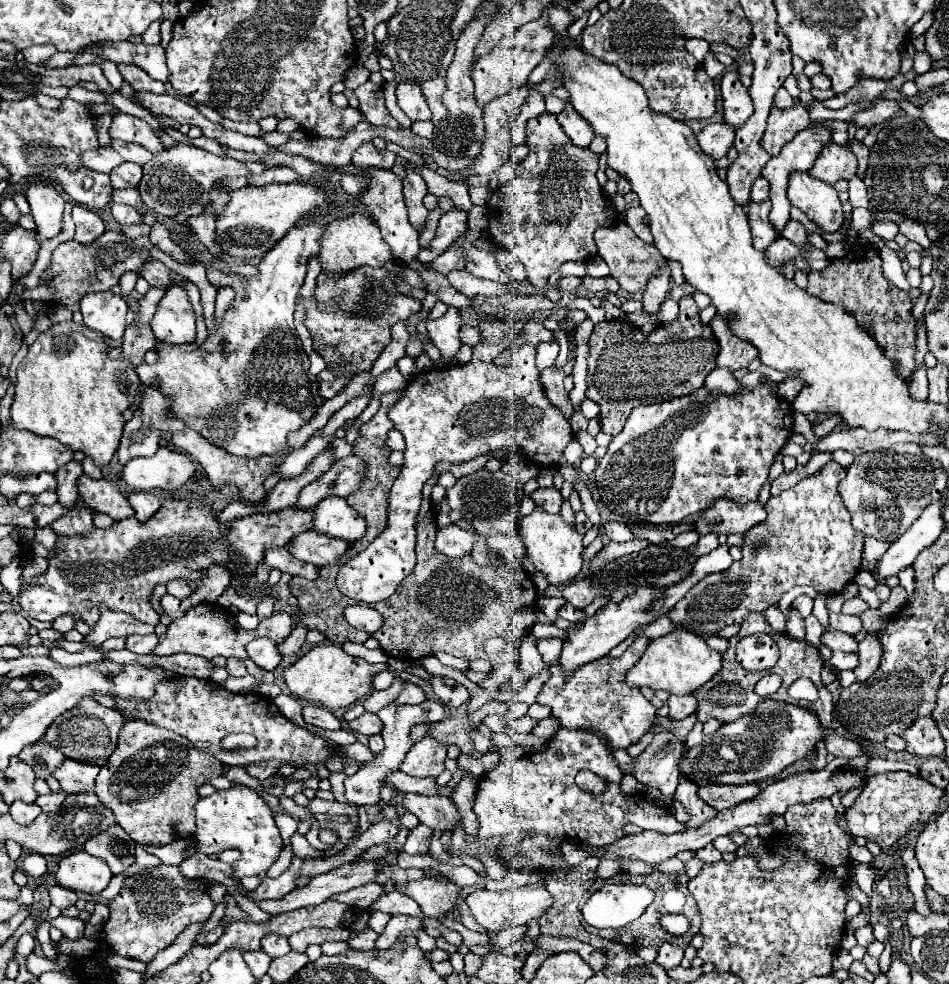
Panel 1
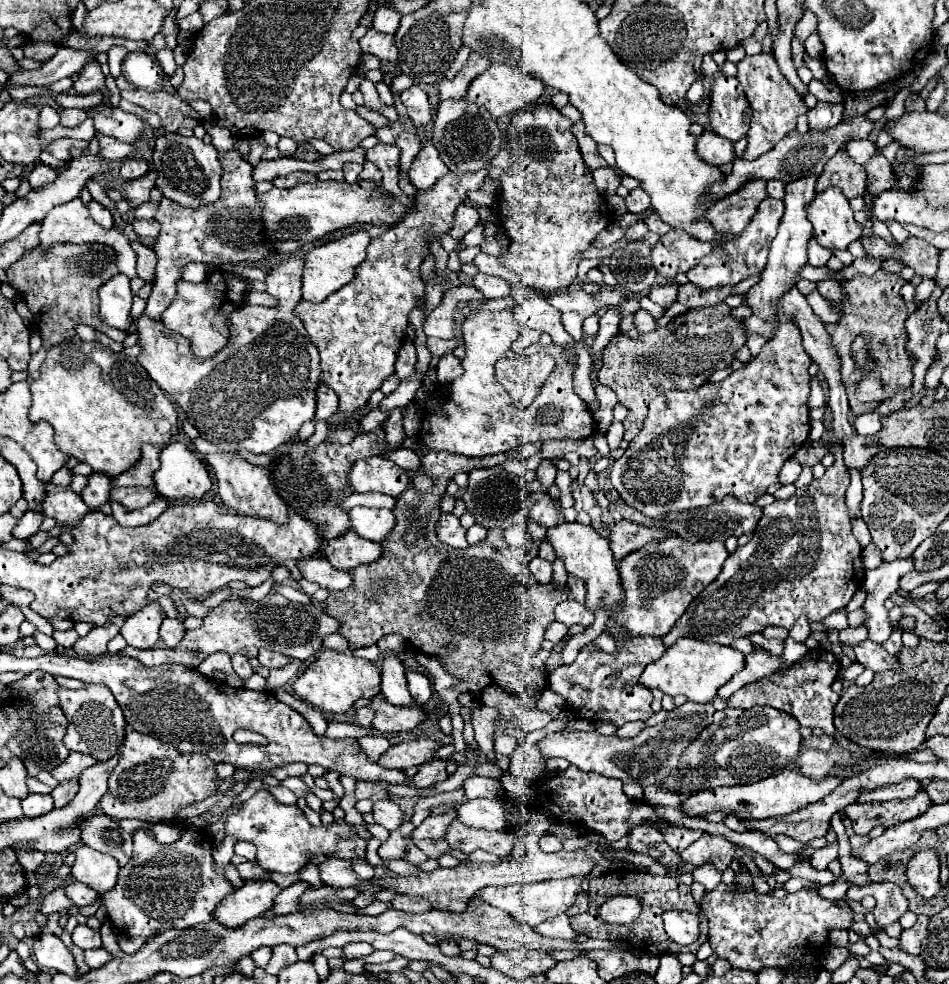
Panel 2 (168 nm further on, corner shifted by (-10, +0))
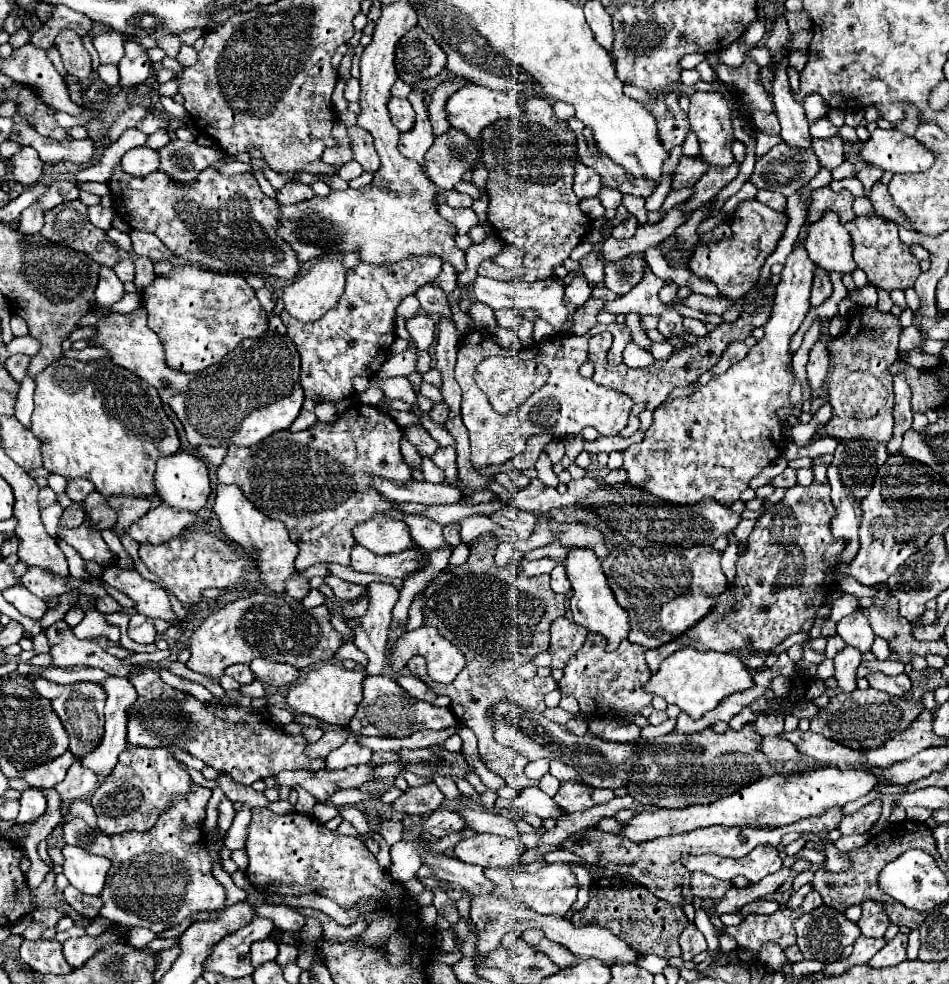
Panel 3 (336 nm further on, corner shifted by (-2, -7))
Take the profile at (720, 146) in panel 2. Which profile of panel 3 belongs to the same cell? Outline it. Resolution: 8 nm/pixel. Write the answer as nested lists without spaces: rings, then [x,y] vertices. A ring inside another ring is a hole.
[[[682,157],[676,167],[676,173],[672,177],[672,189],[678,191],[688,185],[694,185],[700,179],[700,175],[704,175],[704,173],[706,173],[704,161],[700,161],[698,157]]]

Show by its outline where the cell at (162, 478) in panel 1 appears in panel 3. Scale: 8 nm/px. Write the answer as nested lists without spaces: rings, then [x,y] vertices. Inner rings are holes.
[[[180,451],[172,457],[162,457],[158,461],[156,467],[156,491],[162,503],[176,507],[176,509],[184,509],[184,511],[200,511],[210,495],[210,477],[208,477],[208,467],[202,459]]]

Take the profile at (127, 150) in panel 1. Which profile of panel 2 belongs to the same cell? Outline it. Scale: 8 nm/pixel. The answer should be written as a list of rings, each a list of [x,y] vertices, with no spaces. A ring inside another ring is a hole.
[[[96,134],[96,136],[100,138],[100,156],[104,156],[106,160],[124,162],[126,158],[136,156],[136,150],[132,144],[126,144],[126,142],[120,142],[116,138],[102,136],[102,134]]]

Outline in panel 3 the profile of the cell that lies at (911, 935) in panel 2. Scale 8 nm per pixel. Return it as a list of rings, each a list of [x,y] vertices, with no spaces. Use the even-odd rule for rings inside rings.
[[[898,933],[890,943],[886,943],[886,947],[882,947],[870,961],[870,967],[890,967],[890,965],[898,965],[906,959],[906,945],[908,945],[908,935]]]

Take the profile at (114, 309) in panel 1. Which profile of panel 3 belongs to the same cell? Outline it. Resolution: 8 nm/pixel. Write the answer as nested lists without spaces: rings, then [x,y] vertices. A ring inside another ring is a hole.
[[[100,267],[100,281],[96,287],[96,303],[98,305],[112,305],[124,295],[122,281],[116,277],[116,273],[108,267]]]

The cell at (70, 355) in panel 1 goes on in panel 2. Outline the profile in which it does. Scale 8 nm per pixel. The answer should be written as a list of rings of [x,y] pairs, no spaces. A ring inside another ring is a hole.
[[[78,336],[76,340],[72,340],[72,344],[70,342],[58,344],[56,348],[50,348],[46,352],[46,360],[38,370],[40,376],[30,384],[32,392],[32,406],[28,414],[30,422],[46,420],[48,424],[52,424],[56,432],[56,446],[66,456],[80,458],[80,462],[90,464],[96,472],[104,472],[106,476],[118,476],[140,458],[140,446],[144,442],[164,448],[170,442],[170,438],[178,434],[176,408],[172,412],[172,402],[150,380],[150,376],[140,366],[136,357],[128,356],[123,351],[108,350],[100,342],[82,342]]]

